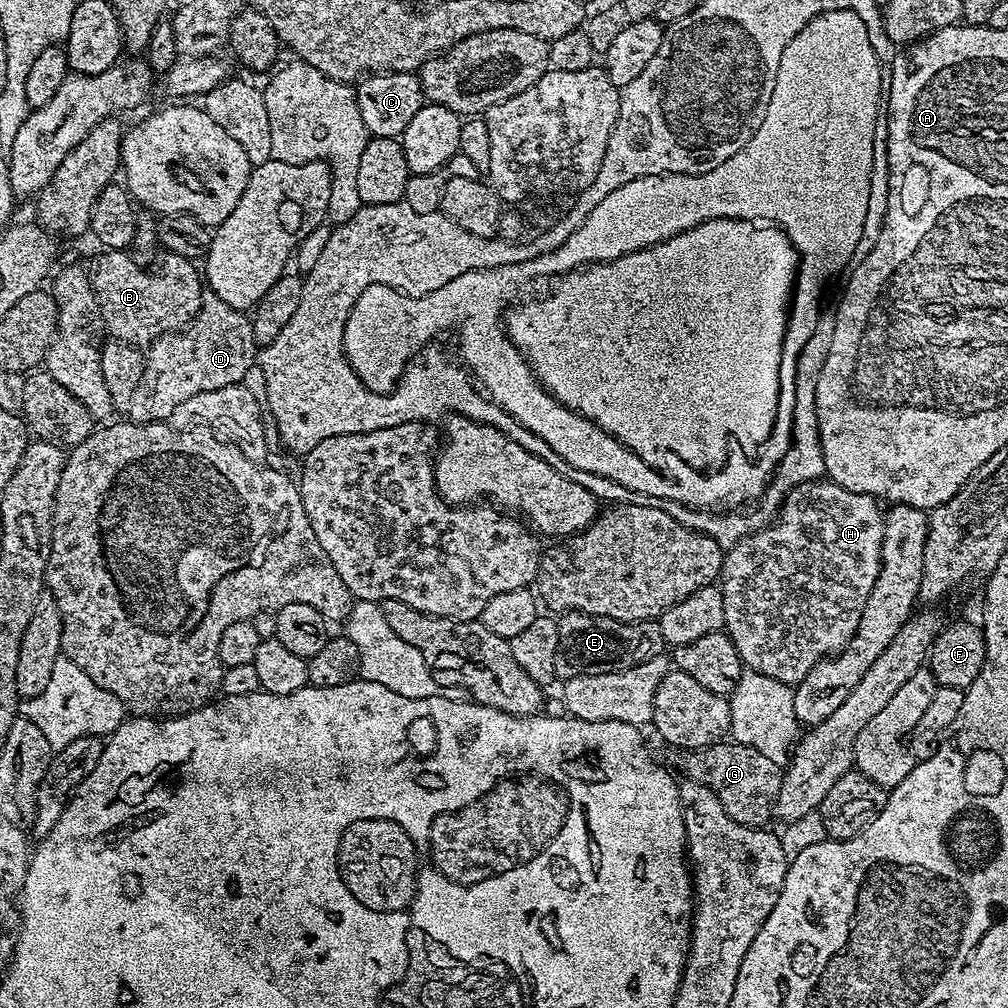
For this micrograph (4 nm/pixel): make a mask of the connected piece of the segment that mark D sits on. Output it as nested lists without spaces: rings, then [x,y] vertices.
[[[211,294],[205,295],[198,314],[187,328],[181,328],[179,332],[167,332],[165,336],[159,336],[147,345],[142,382],[138,382],[134,389],[134,398],[130,398],[127,419],[134,424],[159,424],[171,421],[174,406],[186,402],[186,398],[194,398],[194,394],[241,383],[246,370],[253,368],[257,360],[258,345],[254,338],[251,319],[241,309],[226,306],[226,302]]]

